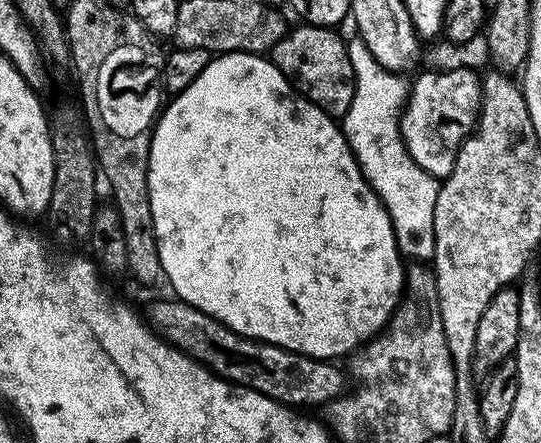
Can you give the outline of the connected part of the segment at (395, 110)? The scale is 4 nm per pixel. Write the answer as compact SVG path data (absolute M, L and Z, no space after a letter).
M357 36L347 42L349 64L353 64L355 91L349 112L341 119L341 129L363 173L363 179L379 197L395 229L395 245L400 255L411 260L430 259L435 253L433 212L437 208L440 179L429 176L409 156L399 131L399 118L407 105L409 82L402 73L387 71Z

